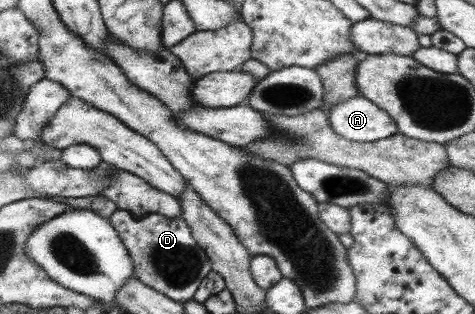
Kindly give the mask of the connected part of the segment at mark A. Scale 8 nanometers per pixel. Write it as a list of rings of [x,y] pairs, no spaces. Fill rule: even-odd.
[[[359,94],[331,106],[327,119],[335,135],[348,142],[377,142],[397,133],[389,115]]]

